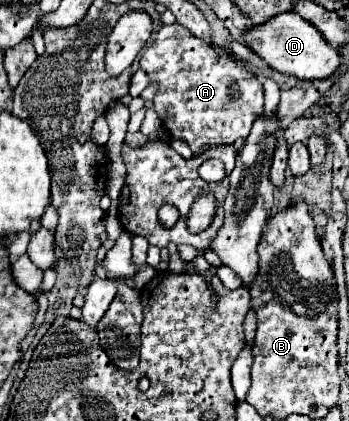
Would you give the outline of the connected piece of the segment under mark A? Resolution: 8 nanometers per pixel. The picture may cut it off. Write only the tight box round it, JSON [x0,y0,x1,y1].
[139,22,263,152]

